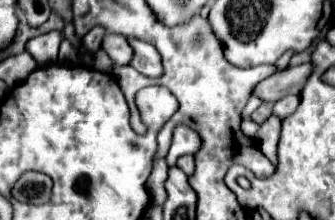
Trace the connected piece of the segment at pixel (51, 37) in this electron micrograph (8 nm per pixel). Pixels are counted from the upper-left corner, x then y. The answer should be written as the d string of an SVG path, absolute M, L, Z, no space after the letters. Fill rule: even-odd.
M52 31L29 40L25 49L34 56L34 60L40 66L46 66L46 64L54 64L57 62L58 50L62 40L62 33Z

